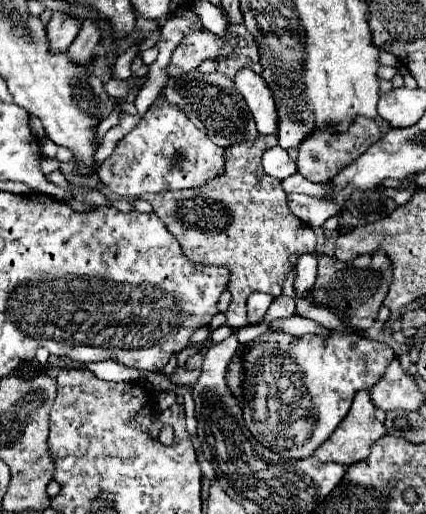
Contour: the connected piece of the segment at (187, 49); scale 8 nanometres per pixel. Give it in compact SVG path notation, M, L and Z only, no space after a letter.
M199 31L181 41L181 45L175 49L175 55L171 57L171 63L167 67L169 77L179 77L183 73L189 73L199 67L205 59L215 59L219 55L231 55L233 47L227 45L221 37L213 35L211 31Z

